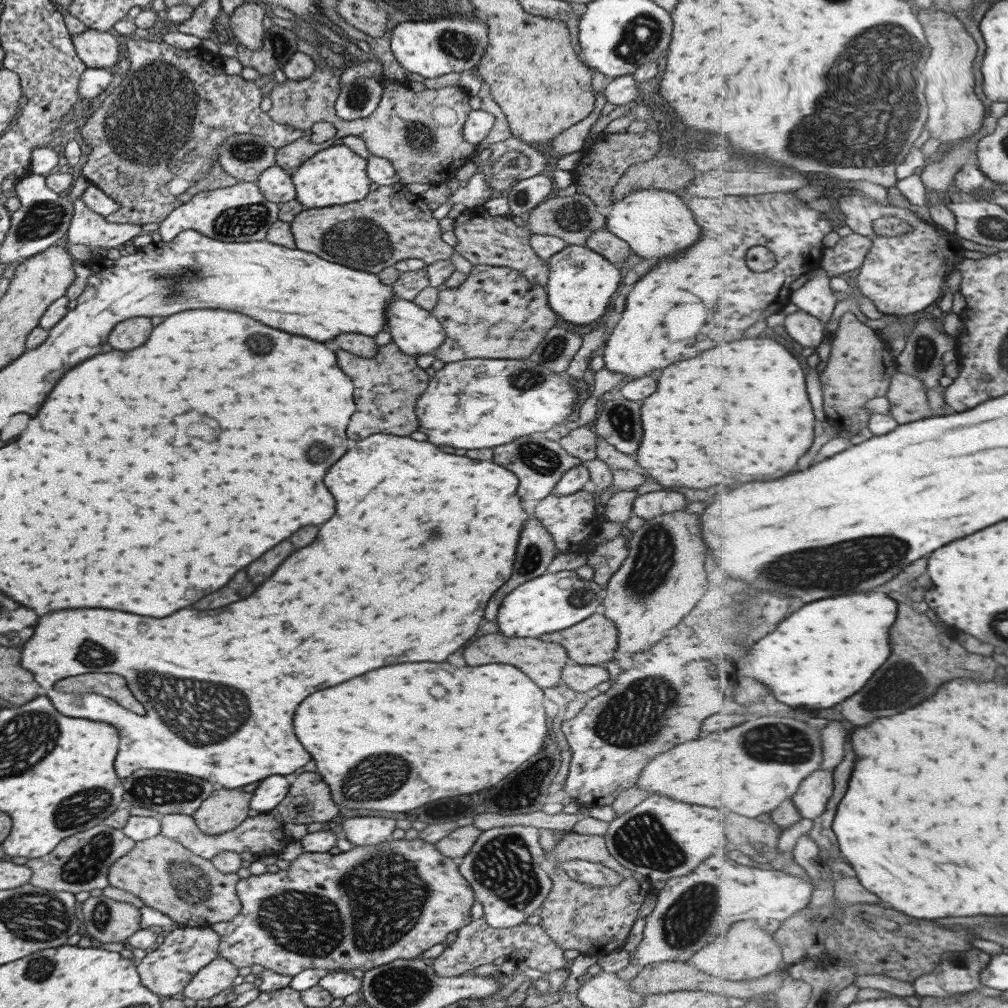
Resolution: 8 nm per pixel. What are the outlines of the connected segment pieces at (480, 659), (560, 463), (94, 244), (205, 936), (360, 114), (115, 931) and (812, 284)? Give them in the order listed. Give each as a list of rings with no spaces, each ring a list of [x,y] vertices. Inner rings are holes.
[[[485,634],[485,636],[477,638],[475,642],[471,642],[463,650],[463,658],[465,658],[467,666],[481,666],[485,662],[505,662],[505,664],[517,666],[527,678],[531,678],[537,686],[543,686],[543,688],[557,686],[559,676],[561,676],[561,668],[569,661],[565,649],[553,644],[553,642],[541,642],[539,638],[537,640],[525,637],[505,638],[501,634]]]
[[[533,433],[523,438],[517,438],[505,446],[493,448],[493,462],[507,468],[519,478],[517,494],[521,500],[541,500],[552,492],[555,483],[561,475],[573,465],[580,464],[580,460],[567,454],[558,442],[543,437],[543,433]]]
[[[77,197],[75,202],[72,204],[73,214],[67,227],[67,244],[83,244],[83,246],[89,246],[91,252],[94,248],[119,248],[128,244],[134,236],[137,236],[137,232],[141,230],[139,224],[120,224],[107,222],[103,216],[89,210],[87,206],[83,204],[81,197]]]
[[[180,927],[172,930],[163,939],[145,952],[142,959],[136,962],[136,971],[140,983],[156,994],[160,999],[164,997],[180,996],[183,987],[191,977],[208,962],[218,956],[218,936],[214,930],[207,927]]]
[[[360,77],[347,82],[336,96],[334,113],[346,121],[368,117],[380,101],[382,77]]]
[[[102,894],[88,897],[81,906],[81,916],[83,916],[81,929],[85,928],[85,934],[96,945],[106,942],[121,943],[140,929],[140,910],[132,904],[114,901]]]
[[[818,267],[812,278],[792,293],[792,302],[826,323],[837,308],[837,296],[833,291],[832,278],[823,268]]]

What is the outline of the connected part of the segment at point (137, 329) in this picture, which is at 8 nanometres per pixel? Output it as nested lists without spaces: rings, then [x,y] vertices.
[[[129,318],[125,322],[119,322],[109,332],[109,344],[115,350],[131,350],[141,346],[151,332],[149,318]]]

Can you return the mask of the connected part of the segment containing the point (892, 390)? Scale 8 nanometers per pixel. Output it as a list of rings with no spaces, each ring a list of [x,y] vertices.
[[[898,370],[885,395],[892,402],[891,414],[900,425],[935,416],[929,402],[928,388],[924,380],[916,376]]]

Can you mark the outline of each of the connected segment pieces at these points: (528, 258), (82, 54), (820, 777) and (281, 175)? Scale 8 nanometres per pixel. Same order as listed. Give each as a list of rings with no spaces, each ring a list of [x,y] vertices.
[[[483,206],[468,207],[456,221],[452,230],[456,236],[457,245],[454,252],[467,260],[471,266],[499,266],[516,271],[525,280],[544,288],[549,262],[541,260],[529,246],[530,230],[526,225],[519,227],[507,216],[491,216]]]
[[[85,29],[71,36],[76,56],[87,68],[113,70],[117,60],[117,41],[110,34],[93,29]]]
[[[817,770],[805,778],[797,794],[792,797],[801,817],[813,820],[823,815],[828,810],[835,787],[833,771]]]
[[[276,164],[260,172],[255,183],[266,201],[277,204],[292,201],[295,198],[290,172],[284,171]]]

